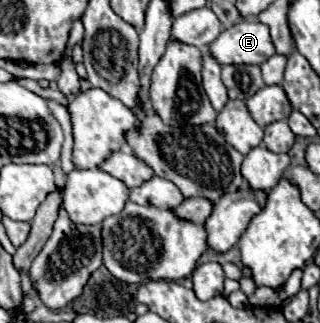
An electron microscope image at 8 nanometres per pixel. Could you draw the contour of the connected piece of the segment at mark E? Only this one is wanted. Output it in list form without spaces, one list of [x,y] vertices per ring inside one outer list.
[[[243,20],[225,28],[213,44],[209,44],[209,56],[221,66],[225,64],[263,64],[275,54],[269,28],[255,20]]]

